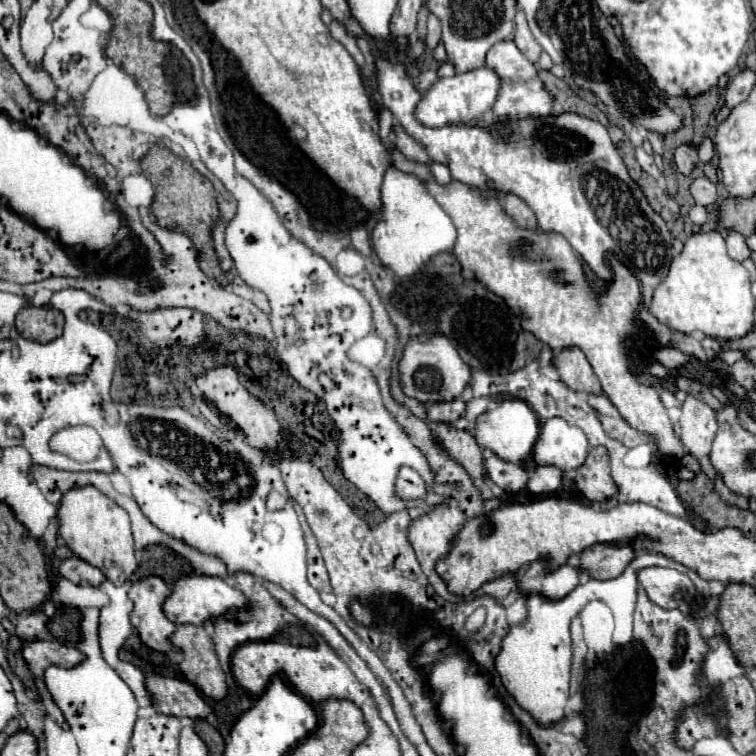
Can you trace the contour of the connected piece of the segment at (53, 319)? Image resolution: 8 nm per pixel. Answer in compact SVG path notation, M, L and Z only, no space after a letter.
M26 305L16 317L16 329L22 337L48 343L62 335L64 315L54 307L34 307Z

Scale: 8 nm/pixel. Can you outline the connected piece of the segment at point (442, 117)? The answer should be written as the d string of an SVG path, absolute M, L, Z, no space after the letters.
M478 67L474 71L456 73L454 77L440 79L434 83L420 101L420 107L416 109L416 117L420 123L428 127L442 127L444 123L470 123L472 119L478 121L484 115L492 111L492 105L496 103L500 95L500 77L490 67Z

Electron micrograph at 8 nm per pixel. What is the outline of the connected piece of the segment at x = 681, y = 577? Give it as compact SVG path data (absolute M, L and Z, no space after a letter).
M648 567L638 575L640 585L648 597L664 609L690 609L690 601L696 595L696 587L686 573L664 567Z

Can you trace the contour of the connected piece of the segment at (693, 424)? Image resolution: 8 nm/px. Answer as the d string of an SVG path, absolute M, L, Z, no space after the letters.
M686 399L682 405L680 427L682 427L682 443L700 461L702 471L710 479L714 479L716 469L712 467L710 457L708 457L710 445L712 445L714 435L718 431L714 409L698 399Z

